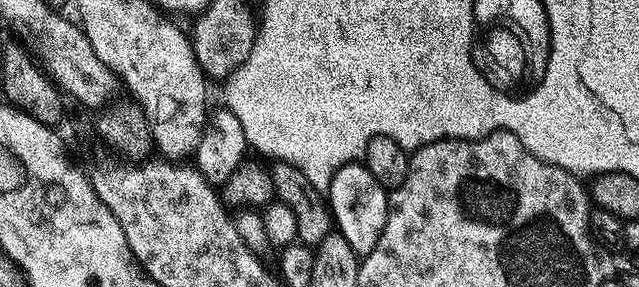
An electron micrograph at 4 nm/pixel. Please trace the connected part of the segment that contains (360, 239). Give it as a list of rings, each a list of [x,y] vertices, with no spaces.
[[[350,163],[337,173],[331,182],[331,188],[325,192],[325,199],[330,206],[331,217],[337,231],[344,235],[358,257],[373,253],[373,245],[381,237],[387,220],[388,188],[382,187],[362,163]]]

